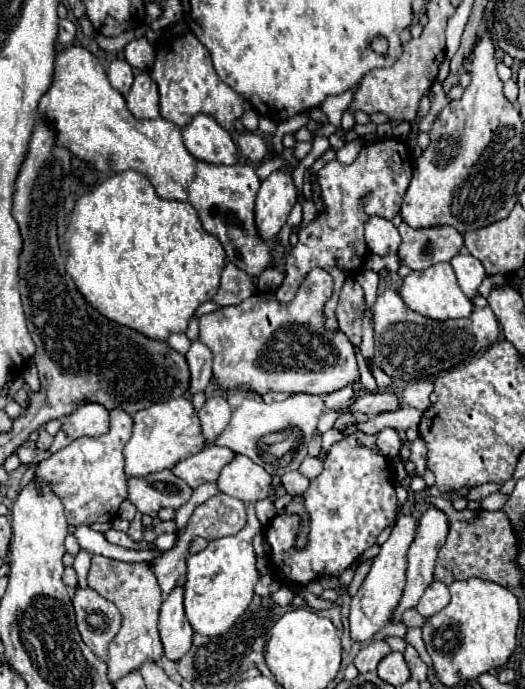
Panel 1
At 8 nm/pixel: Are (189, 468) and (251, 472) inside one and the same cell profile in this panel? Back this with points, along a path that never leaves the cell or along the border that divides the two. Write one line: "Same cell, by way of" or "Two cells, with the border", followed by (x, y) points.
Two cells, with the border (217, 482), (223, 466), (226, 466), (227, 462), (232, 461), (237, 454)

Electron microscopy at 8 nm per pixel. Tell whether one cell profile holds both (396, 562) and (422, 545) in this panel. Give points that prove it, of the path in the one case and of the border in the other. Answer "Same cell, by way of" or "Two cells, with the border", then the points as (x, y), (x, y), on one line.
Two cells, with the border (393, 618), (394, 611), (398, 608), (404, 592), (406, 569), (408, 566), (407, 554), (416, 536), (417, 523)

